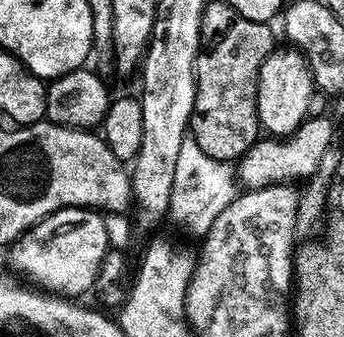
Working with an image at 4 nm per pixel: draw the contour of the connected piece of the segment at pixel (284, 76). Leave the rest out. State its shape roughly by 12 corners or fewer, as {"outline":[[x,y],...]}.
{"outline":[[277,47],[262,62],[263,131],[291,136],[314,90],[304,53]]}

